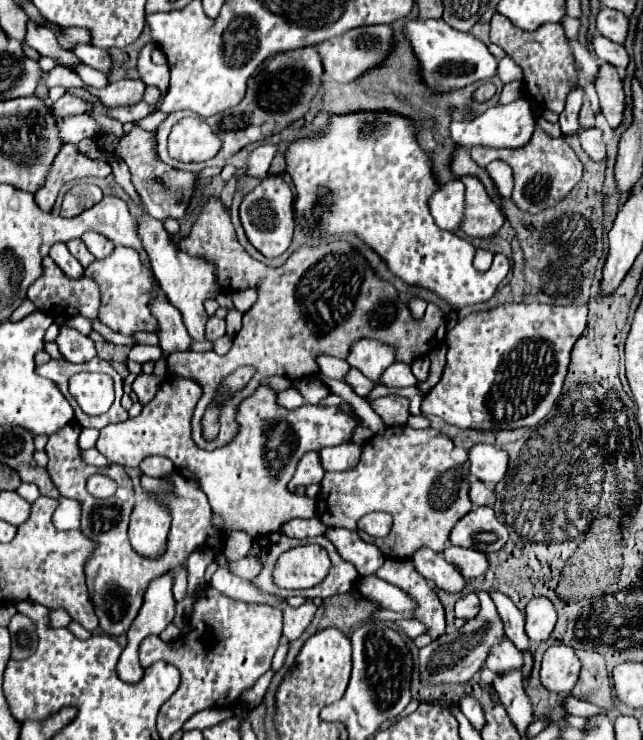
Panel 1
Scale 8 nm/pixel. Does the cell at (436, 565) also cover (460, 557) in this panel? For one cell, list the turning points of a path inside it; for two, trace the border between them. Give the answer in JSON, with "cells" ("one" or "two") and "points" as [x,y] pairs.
{"cells":"two","points":[[442,553],[444,560],[446,560],[448,564],[452,564],[452,566],[455,566],[458,569],[458,572],[461,572],[462,576],[466,580]]}

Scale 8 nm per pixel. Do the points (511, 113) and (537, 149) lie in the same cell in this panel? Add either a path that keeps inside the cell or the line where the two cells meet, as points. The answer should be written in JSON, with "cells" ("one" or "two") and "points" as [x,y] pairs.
{"cells":"two","points":[[469,149],[473,147],[495,149],[520,148],[520,146],[531,141],[532,134],[537,125]]}

